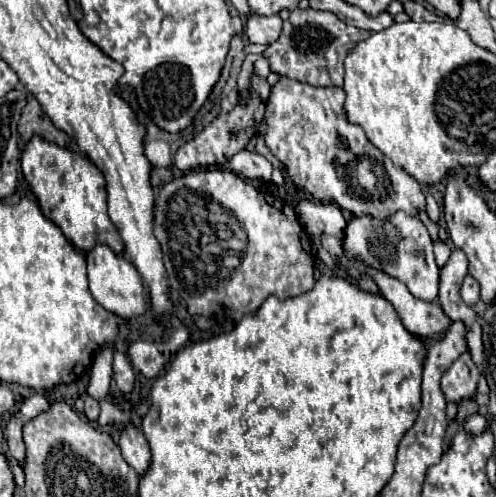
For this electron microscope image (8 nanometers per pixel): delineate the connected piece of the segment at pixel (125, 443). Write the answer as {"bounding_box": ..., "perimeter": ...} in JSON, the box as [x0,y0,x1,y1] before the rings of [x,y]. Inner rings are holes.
{"bounding_box":[120,424,150,476],"perimeter":[[[132,424],[122,426],[120,430],[120,450],[124,460],[142,476],[150,466],[150,446],[142,432],[138,432]]]}

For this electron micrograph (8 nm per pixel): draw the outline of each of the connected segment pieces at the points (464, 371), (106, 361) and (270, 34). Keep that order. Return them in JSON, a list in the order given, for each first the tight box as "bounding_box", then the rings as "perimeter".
[{"bounding_box":[442,352,478,404],"perimeter":[[[464,352],[460,360],[452,364],[452,368],[442,376],[442,392],[446,402],[458,404],[460,400],[472,400],[476,396],[478,386],[478,368],[470,358],[470,352]]]},{"bounding_box":[88,346,114,400],"perimeter":[[[106,346],[98,352],[98,356],[94,358],[94,366],[92,366],[92,376],[90,376],[90,384],[88,384],[88,394],[96,400],[106,398],[108,390],[110,390],[110,382],[112,382],[112,360],[114,360],[114,348]]]},{"bounding_box":[246,16,282,44],"perimeter":[[[250,16],[246,22],[246,36],[256,44],[272,44],[278,40],[282,30],[282,18],[274,16]]]}]

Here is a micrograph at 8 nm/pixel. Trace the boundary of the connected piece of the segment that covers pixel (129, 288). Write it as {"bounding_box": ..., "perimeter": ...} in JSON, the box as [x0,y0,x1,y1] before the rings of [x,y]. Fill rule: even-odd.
{"bounding_box":[86,244,146,318],"perimeter":[[[96,244],[90,252],[86,252],[86,262],[88,262],[90,294],[102,308],[122,318],[136,318],[138,314],[144,314],[146,310],[144,284],[136,268],[124,258],[124,254],[116,254],[106,244]]]}

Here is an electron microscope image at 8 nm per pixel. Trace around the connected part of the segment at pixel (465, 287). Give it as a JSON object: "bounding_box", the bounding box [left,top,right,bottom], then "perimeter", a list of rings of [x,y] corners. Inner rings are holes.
{"bounding_box":[460,274,480,306],"perimeter":[[[468,274],[462,282],[462,288],[460,288],[460,296],[462,298],[472,298],[472,306],[480,300],[480,286],[476,284],[476,280],[472,280],[472,276]]]}

